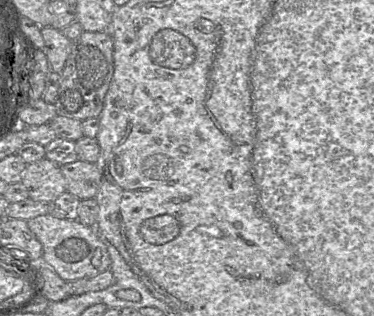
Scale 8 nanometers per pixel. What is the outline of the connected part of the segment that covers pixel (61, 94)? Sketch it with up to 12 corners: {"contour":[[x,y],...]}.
{"contour":[[109,30],[71,40],[57,114],[99,119],[113,75]]}

